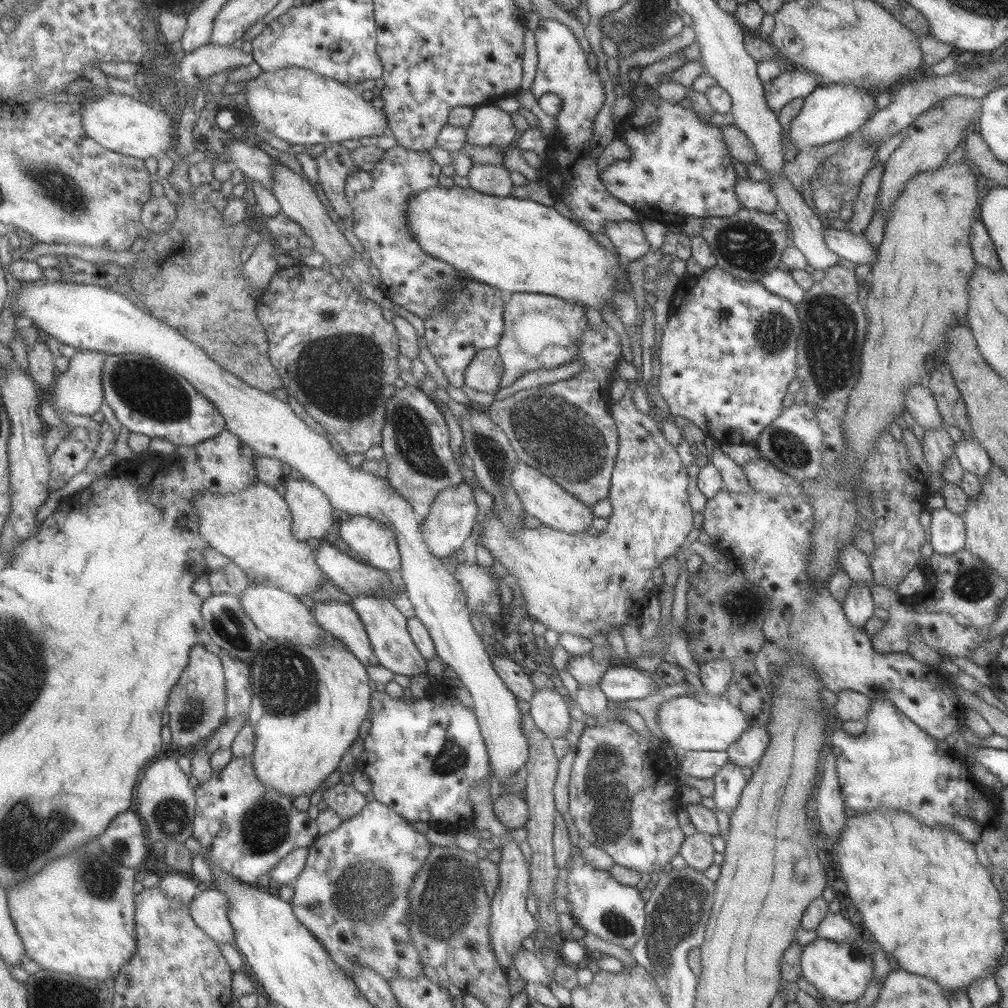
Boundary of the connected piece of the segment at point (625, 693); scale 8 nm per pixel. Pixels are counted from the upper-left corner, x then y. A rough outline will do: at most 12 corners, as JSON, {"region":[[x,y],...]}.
{"region":[[634,666],[609,667],[599,688],[616,703],[654,692],[661,680]]}

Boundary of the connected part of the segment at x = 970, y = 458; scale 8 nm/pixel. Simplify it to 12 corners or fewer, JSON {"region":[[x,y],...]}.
{"region":[[961,438],[954,456],[964,471],[987,477],[992,460],[976,439]]}

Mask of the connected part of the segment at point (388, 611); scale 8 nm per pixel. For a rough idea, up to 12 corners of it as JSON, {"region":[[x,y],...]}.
{"region":[[354,598],[381,665],[427,674],[408,618],[392,599]]}

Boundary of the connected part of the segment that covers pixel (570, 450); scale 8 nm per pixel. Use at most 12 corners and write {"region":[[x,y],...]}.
{"region":[[582,331],[568,380],[485,409],[585,506],[610,492],[621,340]]}

